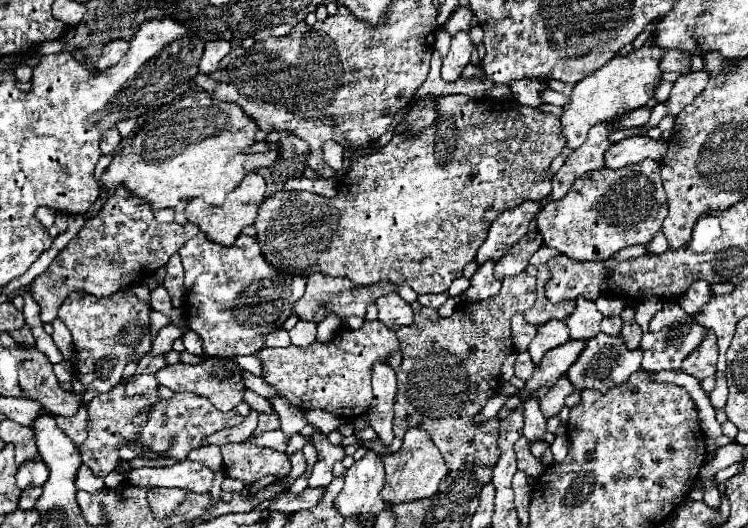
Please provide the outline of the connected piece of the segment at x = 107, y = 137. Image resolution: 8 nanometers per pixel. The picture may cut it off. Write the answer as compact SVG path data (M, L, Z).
M111 129L111 131L105 131L105 135L101 135L101 151L105 155L113 155L117 151L121 143L121 135L117 129Z

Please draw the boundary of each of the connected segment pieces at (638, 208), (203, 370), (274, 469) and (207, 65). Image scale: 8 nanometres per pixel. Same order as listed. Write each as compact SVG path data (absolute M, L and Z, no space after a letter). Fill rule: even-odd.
M643 159L617 171L599 169L577 177L563 199L551 201L537 215L543 243L575 261L607 261L625 247L651 243L667 217L667 197L659 171L659 163Z
M209 357L199 365L187 365L187 363L165 365L163 369L157 371L157 381L159 385L165 385L175 393L191 391L201 397L207 397L219 411L231 411L239 401L243 401L245 393L245 385L241 381L237 363L233 359L221 359L221 357Z
M239 443L225 445L221 453L225 457L225 473L245 483L253 483L265 475L285 477L291 471L287 453L279 453L269 447Z
M209 41L205 43L205 51L199 63L199 71L203 73L213 73L219 65L219 61L231 51L231 43L229 41Z

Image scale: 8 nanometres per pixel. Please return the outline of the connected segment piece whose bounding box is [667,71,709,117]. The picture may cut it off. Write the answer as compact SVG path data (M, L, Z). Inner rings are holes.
M705 71L681 75L675 81L673 91L671 91L669 99L667 99L667 109L669 109L667 115L677 117L683 111L685 105L689 105L695 97L699 97L699 93L705 89L707 81L709 81L709 73L705 73Z

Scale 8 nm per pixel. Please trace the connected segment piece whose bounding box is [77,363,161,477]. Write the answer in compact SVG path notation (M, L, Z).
M129 363L129 365L125 367L125 371L123 371L121 383L119 383L113 391L95 397L95 399L87 405L87 411L89 411L89 419L87 419L87 439L85 439L85 443L81 443L77 449L79 449L79 453L83 455L83 459L93 457L95 467L89 467L89 469L91 469L97 477L107 477L111 471L117 469L117 465L119 465L119 461L121 461L117 449L123 447L125 441L129 441L129 443L141 447L139 433L143 431L143 427L145 427L145 423L147 423L147 417L149 417L151 407L161 399L157 387L151 389L153 393L143 393L143 395L133 395L133 397L127 397L127 395L123 393L125 381L127 381L129 377L133 377L135 371L137 371L137 363Z

